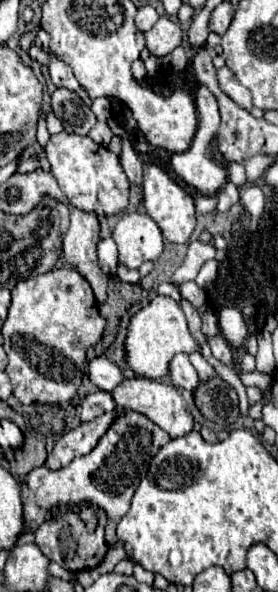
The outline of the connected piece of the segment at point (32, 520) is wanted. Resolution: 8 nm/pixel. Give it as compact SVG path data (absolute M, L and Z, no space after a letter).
M127 410L115 420L115 424L107 430L103 440L99 440L99 444L87 456L73 460L69 466L61 470L49 470L45 466L33 468L27 476L19 478L25 532L33 532L41 522L47 520L47 514L51 514L51 510L57 506L89 502L101 506L107 512L109 524L105 528L105 540L109 546L113 546L117 542L115 524L121 520L121 516L127 514L131 498L141 478L147 474L151 458L169 440L169 434L161 430L157 424L153 424L149 418Z

